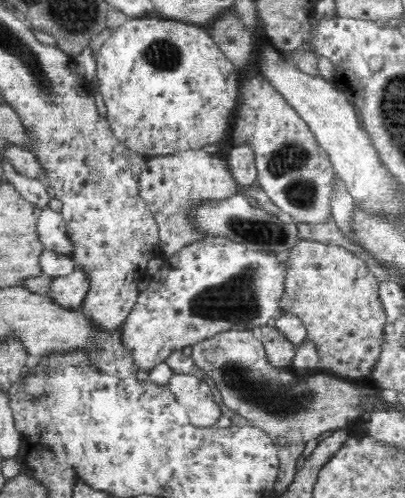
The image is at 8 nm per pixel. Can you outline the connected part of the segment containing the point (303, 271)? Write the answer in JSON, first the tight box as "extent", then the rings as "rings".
{"extent":[272,239,387,380],"rings":[[[300,239],[294,248],[287,253],[289,258],[289,272],[284,280],[285,292],[281,296],[277,313],[272,322],[281,313],[292,314],[300,318],[306,328],[308,340],[316,346],[320,356],[319,368],[327,374],[335,374],[341,378],[351,380],[363,380],[369,378],[369,374],[375,368],[379,360],[379,354],[383,350],[383,332],[387,324],[387,315],[380,298],[380,282],[373,276],[369,266],[341,246],[335,244],[323,244],[315,240]]]}

